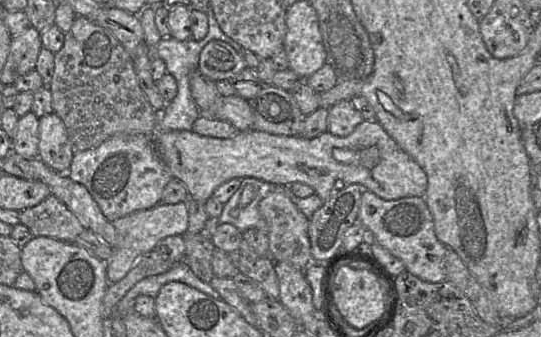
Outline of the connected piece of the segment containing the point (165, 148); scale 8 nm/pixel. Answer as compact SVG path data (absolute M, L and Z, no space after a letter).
M376 119L363 120L351 134L344 137L325 131L317 137L307 139L302 136L273 135L253 129L238 131L227 139L202 136L192 130L156 130L151 134L155 149L172 176L186 186L189 198L204 204L217 187L233 178L252 177L288 186L294 182L304 183L315 190L323 203L329 199L332 188L338 184L360 184L384 200L424 197L428 184L424 170L398 146Z

